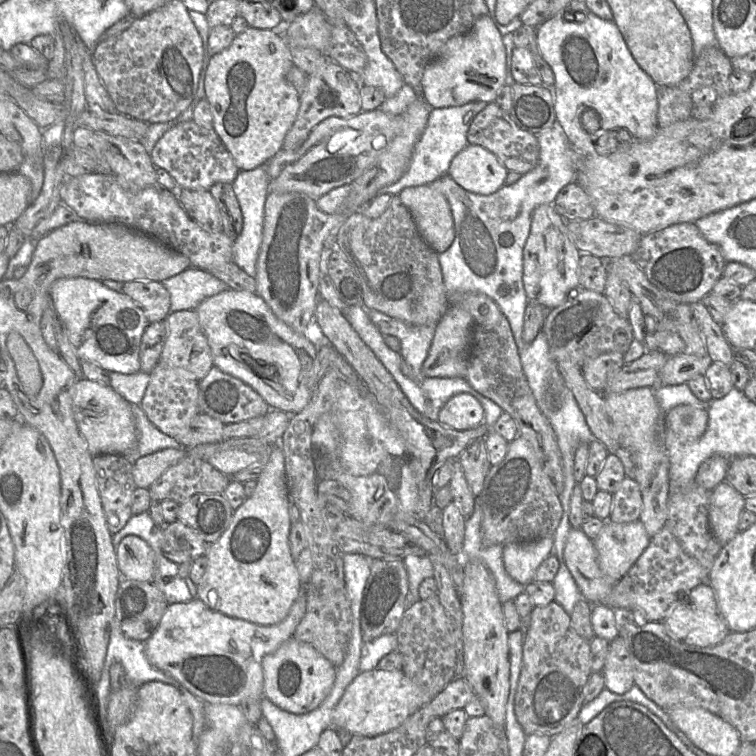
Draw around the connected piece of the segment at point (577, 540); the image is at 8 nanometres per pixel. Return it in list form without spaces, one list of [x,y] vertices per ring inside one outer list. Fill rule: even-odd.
[[[571,528],[563,555],[582,598],[592,605],[606,604],[613,585],[599,568],[593,540],[581,528]]]

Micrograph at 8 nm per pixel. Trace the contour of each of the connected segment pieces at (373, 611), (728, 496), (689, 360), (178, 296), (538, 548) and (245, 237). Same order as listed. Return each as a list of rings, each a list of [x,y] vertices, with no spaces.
[[[373,559],[361,609],[360,627],[363,642],[388,633],[396,633],[409,604],[409,583],[404,559]]]
[[[726,480],[712,491],[708,522],[712,534],[722,546],[739,532],[739,517],[744,510],[745,497]]]
[[[678,354],[669,356],[660,373],[659,385],[679,385],[688,383],[698,375],[704,375],[712,364],[707,356]]]
[[[188,267],[161,283],[170,294],[170,313],[195,310],[204,299],[230,289],[211,273],[194,267]]]
[[[553,536],[524,543],[503,545],[503,562],[507,573],[518,583],[526,586],[534,581],[540,564],[553,553]]]
[[[260,166],[253,170],[240,171],[232,184],[243,216],[241,233],[232,246],[232,262],[252,277],[256,275],[256,263],[262,242],[265,203],[269,194],[269,182],[266,166]]]

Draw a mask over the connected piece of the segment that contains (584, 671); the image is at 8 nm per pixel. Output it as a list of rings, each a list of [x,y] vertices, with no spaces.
[[[555,601],[549,603],[546,606],[535,606],[527,622],[527,631],[524,637],[522,666],[514,699],[514,709],[516,718],[521,727],[523,728],[524,732],[526,733],[526,735],[543,734],[549,737],[553,737],[556,734],[560,733],[573,720],[575,720],[578,717],[579,712],[584,705],[583,687],[585,686],[591,674],[592,670],[591,670],[590,642],[582,638],[572,627],[570,614],[568,614],[563,609],[563,607]]]

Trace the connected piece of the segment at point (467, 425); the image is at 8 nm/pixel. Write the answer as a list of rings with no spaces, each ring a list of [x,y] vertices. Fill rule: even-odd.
[[[469,393],[452,396],[441,408],[438,421],[456,430],[476,428],[484,423],[484,409],[481,403]]]

